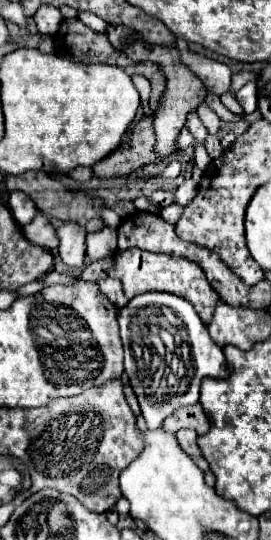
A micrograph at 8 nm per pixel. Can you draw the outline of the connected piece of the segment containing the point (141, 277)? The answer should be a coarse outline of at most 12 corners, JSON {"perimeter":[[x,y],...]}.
{"perimeter":[[118,250],[108,276],[126,298],[148,290],[180,294],[204,324],[218,294],[186,258]]}

